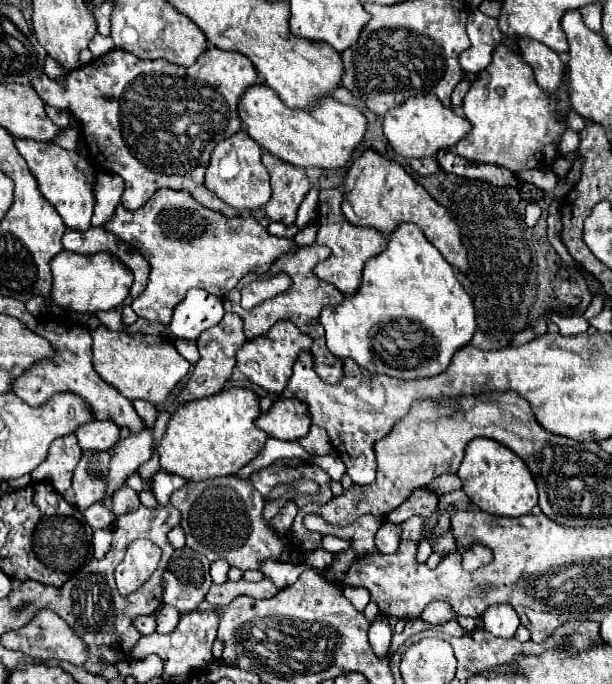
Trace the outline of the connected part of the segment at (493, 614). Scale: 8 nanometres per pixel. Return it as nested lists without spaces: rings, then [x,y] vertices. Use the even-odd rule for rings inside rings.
[[[508,605],[488,607],[488,611],[482,615],[482,621],[484,621],[486,631],[490,631],[494,637],[502,637],[502,639],[514,637],[516,629],[520,625],[520,617]]]

